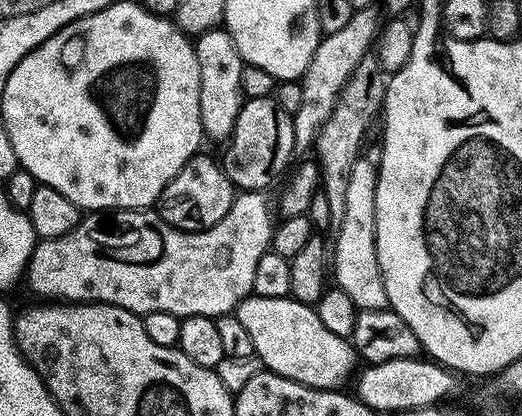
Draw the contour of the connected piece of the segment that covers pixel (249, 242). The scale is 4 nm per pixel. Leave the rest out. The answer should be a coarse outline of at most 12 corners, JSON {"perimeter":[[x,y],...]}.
{"perimeter":[[273,200],[180,232],[119,210],[36,247],[55,302],[220,318],[255,291]]}

